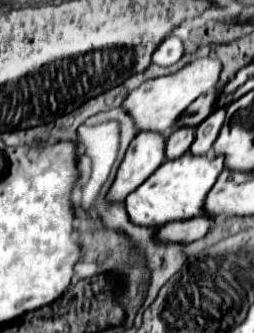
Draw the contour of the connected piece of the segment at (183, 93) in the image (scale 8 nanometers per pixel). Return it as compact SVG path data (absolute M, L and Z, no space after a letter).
M211 56L199 58L175 74L159 76L159 78L143 82L141 86L137 86L135 90L127 94L121 108L131 116L137 132L143 132L143 130L159 130L161 134L169 132L173 124L177 122L177 118L183 114L183 110L193 100L197 100L203 92L211 90L217 84L219 72L221 72L221 62L217 58L211 58Z

